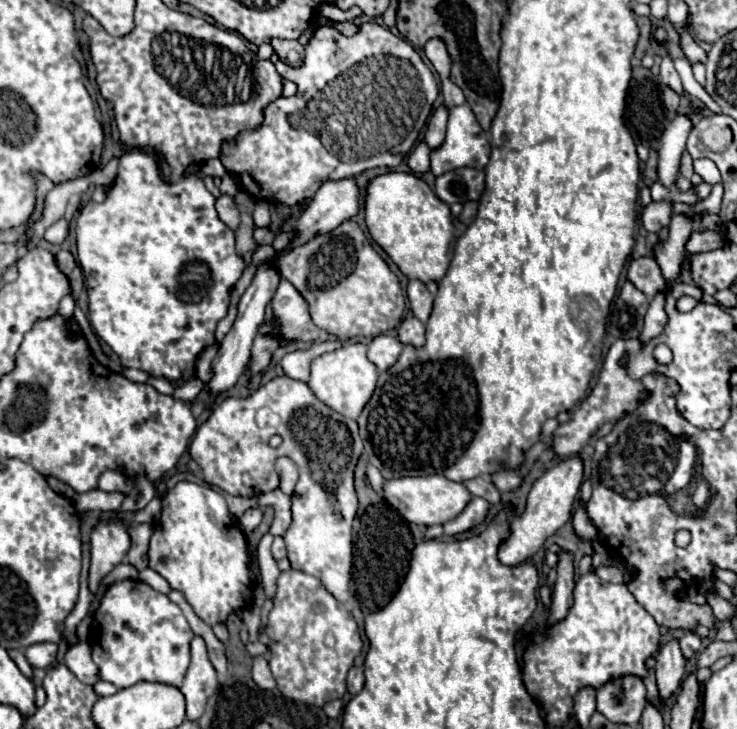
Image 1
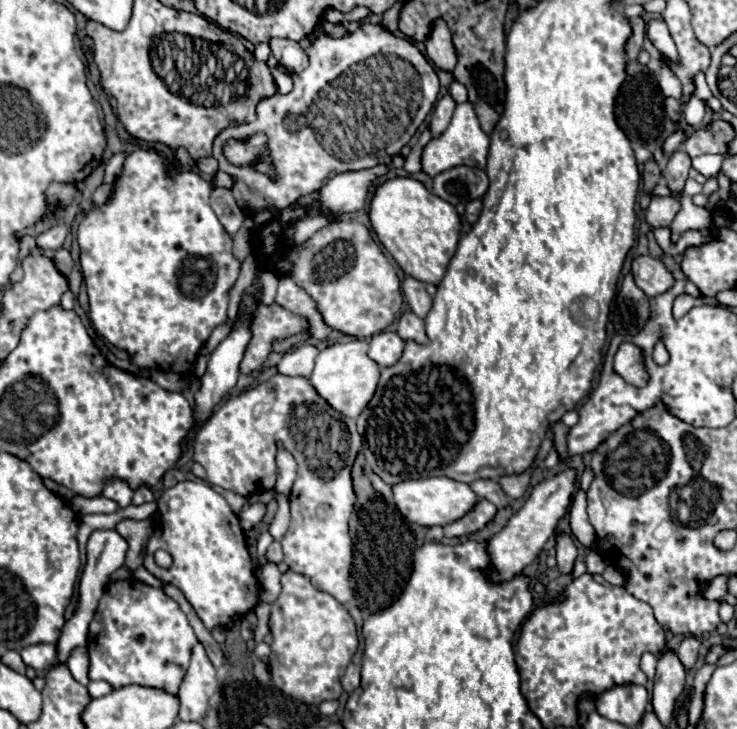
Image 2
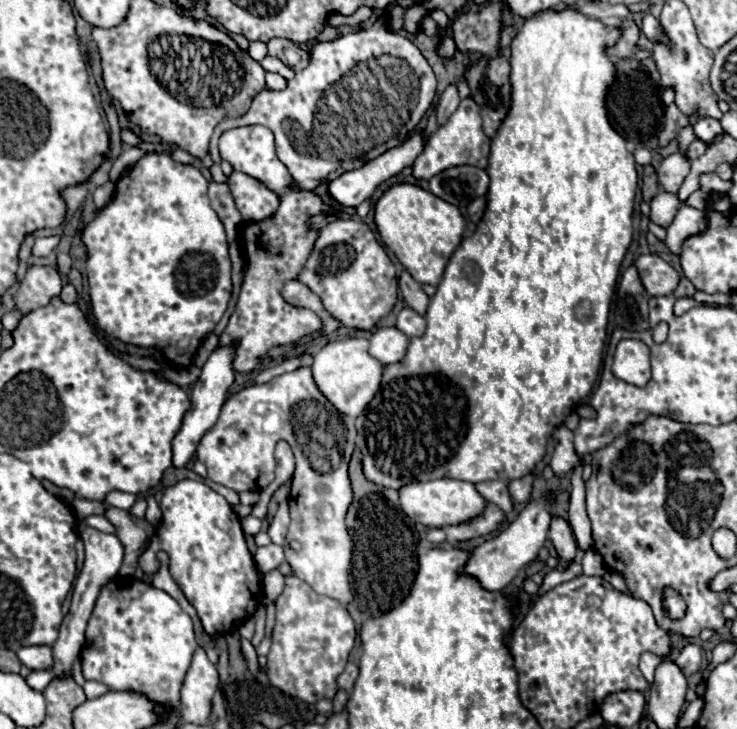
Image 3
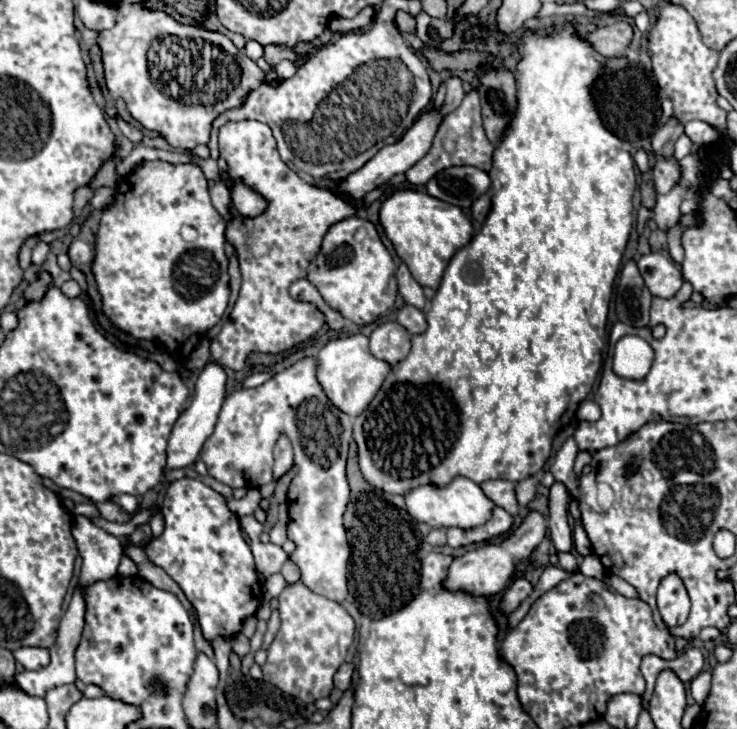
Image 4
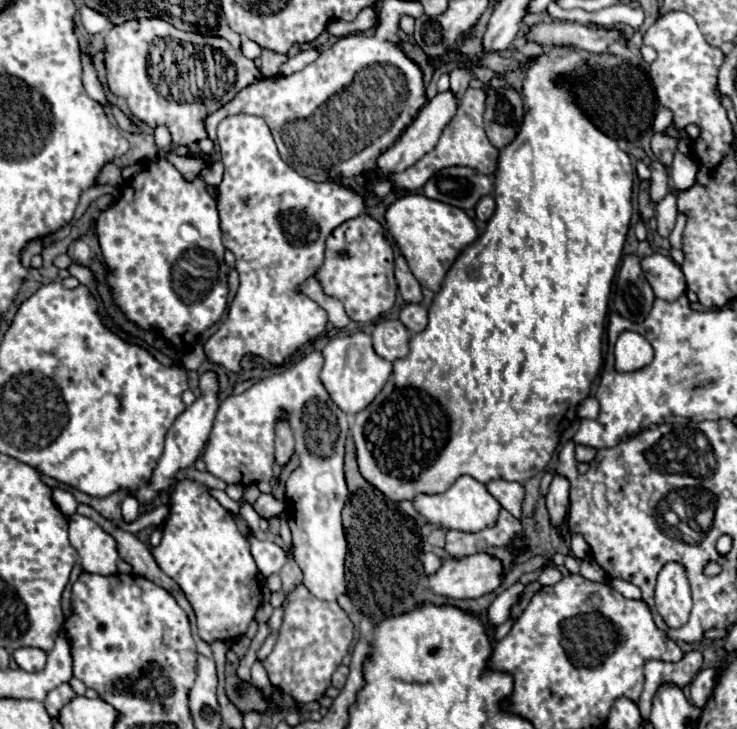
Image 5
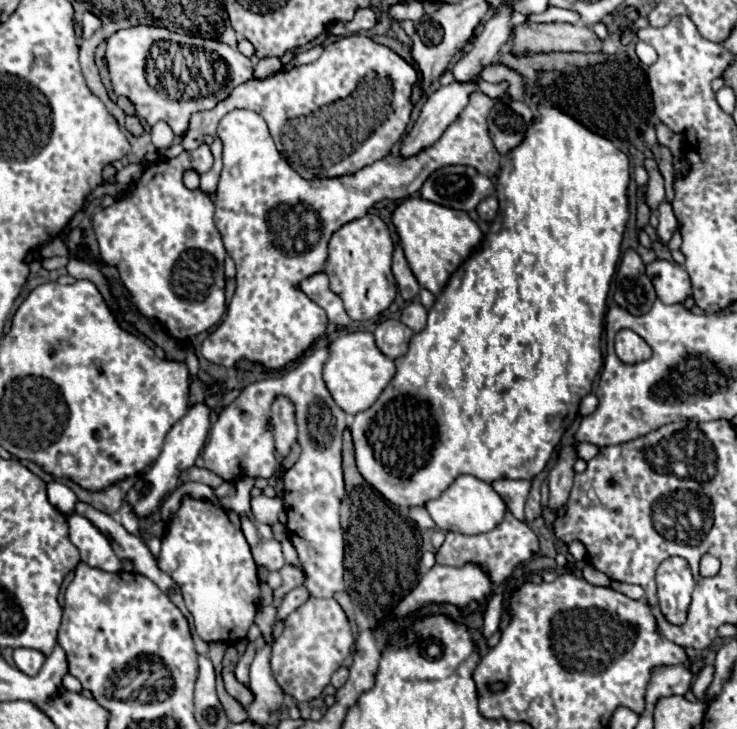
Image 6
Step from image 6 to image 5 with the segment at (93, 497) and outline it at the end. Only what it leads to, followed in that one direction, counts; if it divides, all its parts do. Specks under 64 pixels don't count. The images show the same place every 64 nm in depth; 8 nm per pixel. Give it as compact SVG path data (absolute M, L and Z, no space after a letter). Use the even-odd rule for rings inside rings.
M66 488L68 492L72 490L72 496L82 502L82 504L88 504L92 506L96 512L100 512L104 518L110 518L110 520L122 520L122 512L120 512L120 502L124 500L124 496L128 492L120 490L120 492L114 492L112 496L106 496L106 498L92 498L84 492L78 492L76 488Z

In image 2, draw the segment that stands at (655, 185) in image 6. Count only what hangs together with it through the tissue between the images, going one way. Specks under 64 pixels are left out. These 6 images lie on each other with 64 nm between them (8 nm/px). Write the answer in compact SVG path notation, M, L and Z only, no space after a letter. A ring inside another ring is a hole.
M680 150L672 156L672 160L668 160L666 168L664 168L664 176L668 180L668 186L672 192L682 192L684 190L684 182L688 180L688 172L690 172L692 164L690 164L690 156Z

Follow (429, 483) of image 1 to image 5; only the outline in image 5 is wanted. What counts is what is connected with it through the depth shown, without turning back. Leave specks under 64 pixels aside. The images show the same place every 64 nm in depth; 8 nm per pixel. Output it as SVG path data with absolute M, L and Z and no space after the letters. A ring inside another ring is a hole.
M460 476L446 492L442 494L416 494L412 500L416 512L426 518L432 526L444 530L462 530L462 532L478 532L480 528L488 528L496 524L496 516L500 512L500 504L488 494L486 486L470 476Z

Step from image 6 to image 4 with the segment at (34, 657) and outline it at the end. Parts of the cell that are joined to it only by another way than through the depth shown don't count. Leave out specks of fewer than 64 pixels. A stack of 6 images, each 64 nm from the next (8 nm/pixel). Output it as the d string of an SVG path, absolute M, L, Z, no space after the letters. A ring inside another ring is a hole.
M18 648L14 650L14 656L26 670L40 670L50 664L50 654L46 648Z

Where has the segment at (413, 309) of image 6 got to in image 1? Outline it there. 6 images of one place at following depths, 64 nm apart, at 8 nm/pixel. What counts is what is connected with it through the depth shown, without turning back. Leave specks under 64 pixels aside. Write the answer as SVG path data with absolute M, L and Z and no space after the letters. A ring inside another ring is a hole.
M414 316L412 318L406 318L400 328L398 328L398 338L400 342L406 346L424 346L424 324L420 320L416 320Z

